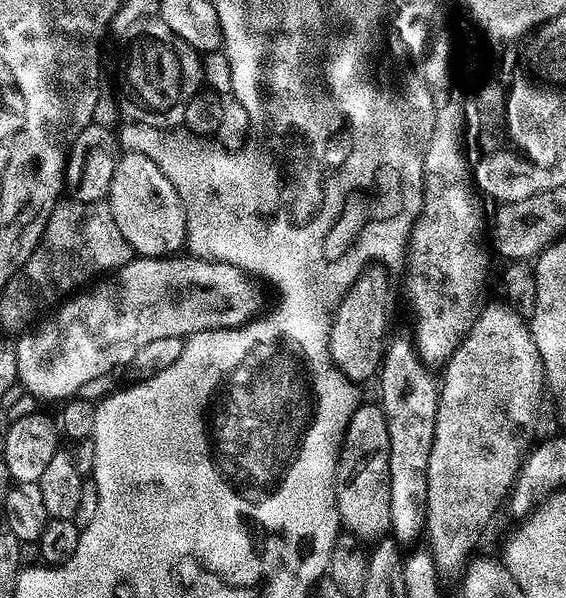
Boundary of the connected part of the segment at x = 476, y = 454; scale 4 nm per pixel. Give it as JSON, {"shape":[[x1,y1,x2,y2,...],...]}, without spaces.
{"shape":[[507,308,480,311,457,350,453,350,441,368,443,380,441,376,437,426,433,434,433,450,429,453,425,537,431,542,429,551,443,578,458,577,468,567,467,559,478,546,483,527,510,497,519,469,533,447,531,435,535,432,535,415,539,412,543,396,545,400,543,363,537,354,537,346,531,341,528,321,518,311]]}

